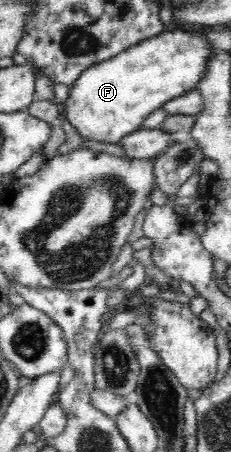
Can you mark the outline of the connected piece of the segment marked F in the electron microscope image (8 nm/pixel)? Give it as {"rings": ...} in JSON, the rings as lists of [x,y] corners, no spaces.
{"rings":[[[195,27],[191,32],[181,28],[166,30],[159,35],[136,43],[124,52],[109,60],[100,62],[84,70],[70,87],[67,100],[61,106],[62,115],[66,115],[70,124],[82,137],[96,142],[119,143],[125,136],[136,132],[154,110],[161,108],[169,100],[196,89],[208,69],[212,59],[212,44],[200,35],[203,28]]]}

